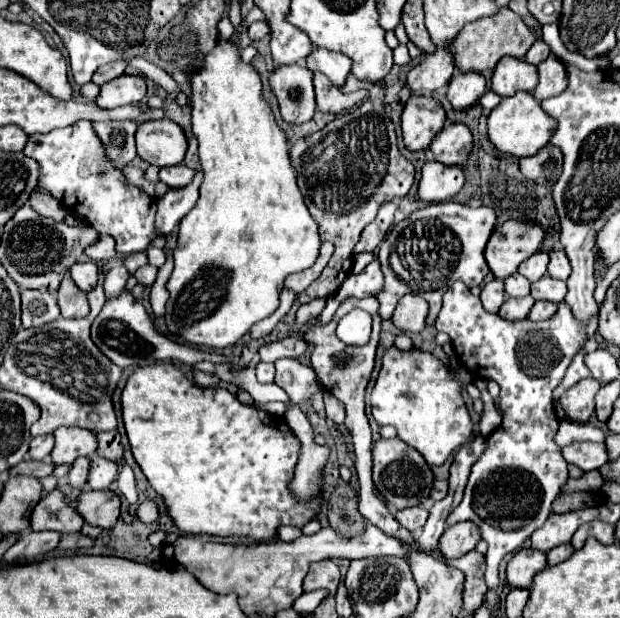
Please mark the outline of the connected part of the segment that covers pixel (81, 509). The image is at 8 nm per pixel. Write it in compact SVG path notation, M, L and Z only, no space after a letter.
M82 491L76 501L76 511L84 523L94 527L114 527L120 515L120 499L112 491Z

